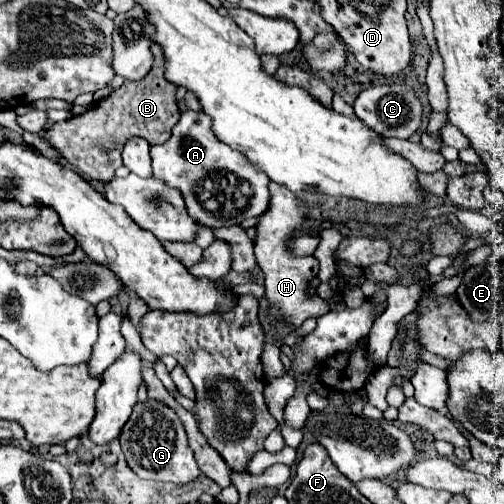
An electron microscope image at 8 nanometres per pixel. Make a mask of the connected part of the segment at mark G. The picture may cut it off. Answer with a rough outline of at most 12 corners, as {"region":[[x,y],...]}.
{"region":[[145,401],[119,435],[141,479],[201,473],[173,409]]}

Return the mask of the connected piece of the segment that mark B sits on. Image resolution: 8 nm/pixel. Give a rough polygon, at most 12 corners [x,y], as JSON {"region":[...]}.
{"region":[[165,55],[45,137],[79,173],[111,181],[125,139],[165,143],[179,87]]}

